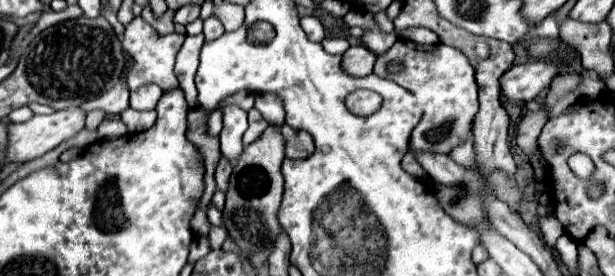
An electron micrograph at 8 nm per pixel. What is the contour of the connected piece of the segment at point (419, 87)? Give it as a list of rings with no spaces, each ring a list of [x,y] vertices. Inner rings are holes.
[[[398,39],[390,51],[376,59],[374,73],[406,87],[418,101],[424,101],[424,117],[410,137],[412,151],[448,155],[454,147],[472,139],[472,125],[478,113],[478,83],[476,69],[462,51],[444,43],[420,45],[408,39]],[[390,63],[402,63],[402,69],[390,71]]]

